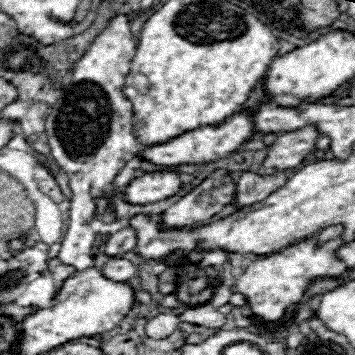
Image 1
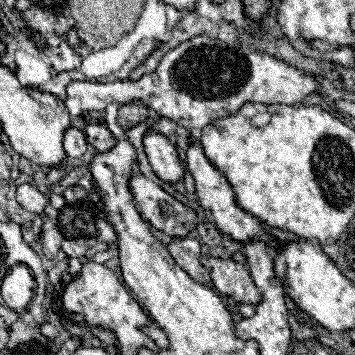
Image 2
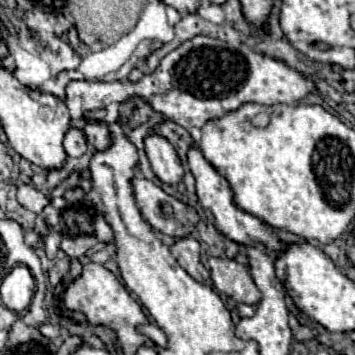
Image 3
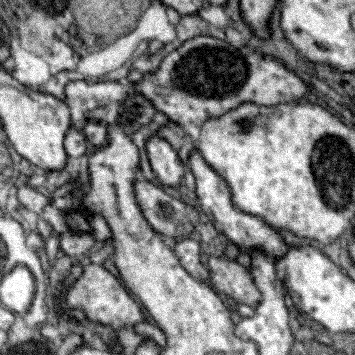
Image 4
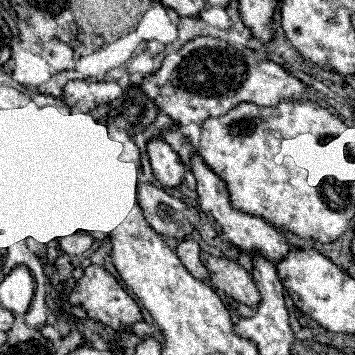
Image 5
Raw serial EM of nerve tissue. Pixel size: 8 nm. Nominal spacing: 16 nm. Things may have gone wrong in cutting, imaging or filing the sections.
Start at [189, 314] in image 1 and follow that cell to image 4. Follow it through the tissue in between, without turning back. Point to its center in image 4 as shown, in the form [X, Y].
[53, 243]

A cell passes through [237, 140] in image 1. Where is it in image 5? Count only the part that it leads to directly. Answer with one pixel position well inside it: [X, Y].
[246, 232]

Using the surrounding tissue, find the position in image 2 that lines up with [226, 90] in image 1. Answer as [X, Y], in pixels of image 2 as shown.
[274, 203]

